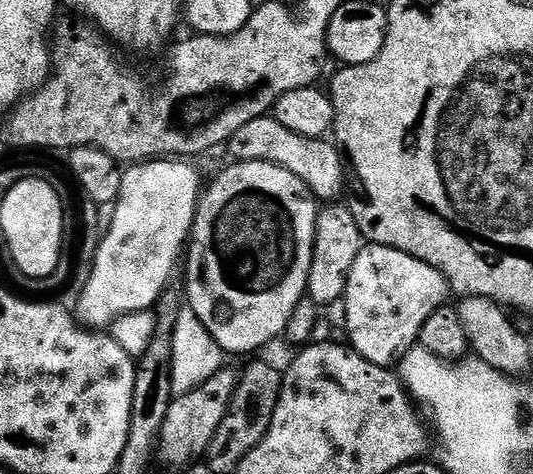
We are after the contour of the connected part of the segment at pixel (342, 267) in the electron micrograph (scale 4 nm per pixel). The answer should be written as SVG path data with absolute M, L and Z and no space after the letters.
M331 204L318 211L315 219L315 243L309 268L306 297L313 299L320 308L331 306L347 293L349 272L353 268L353 260L362 252L365 239L357 224L354 213L343 204Z

